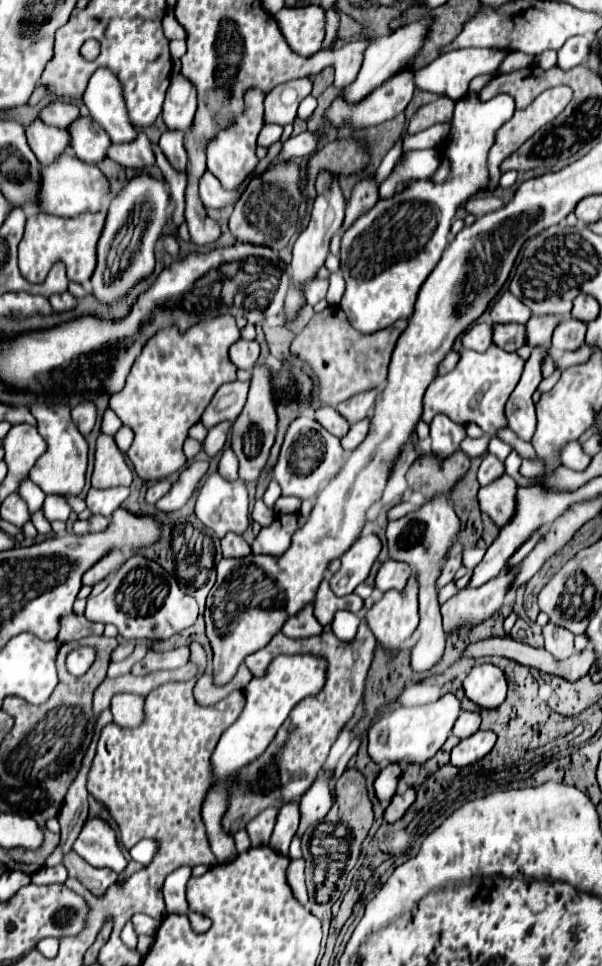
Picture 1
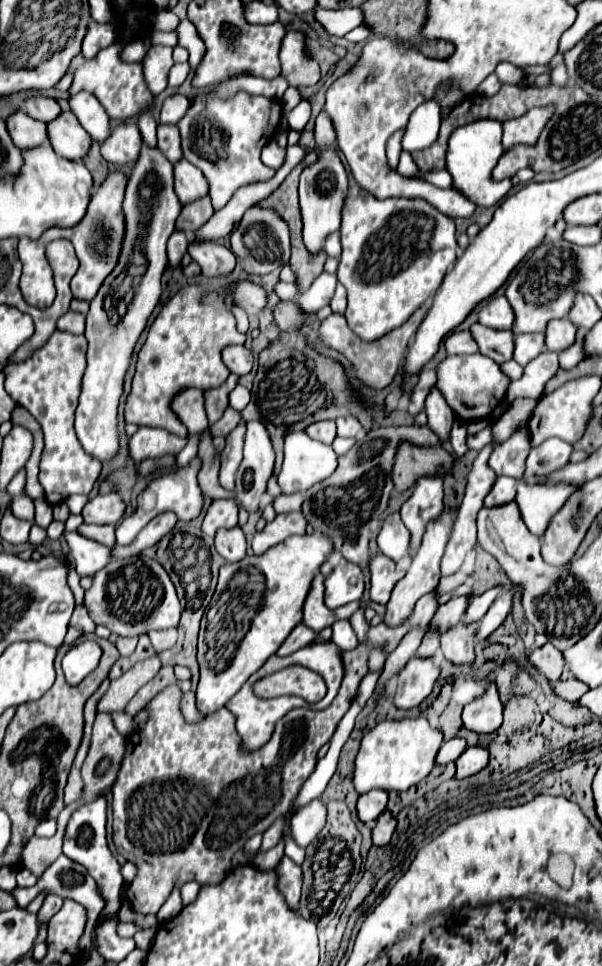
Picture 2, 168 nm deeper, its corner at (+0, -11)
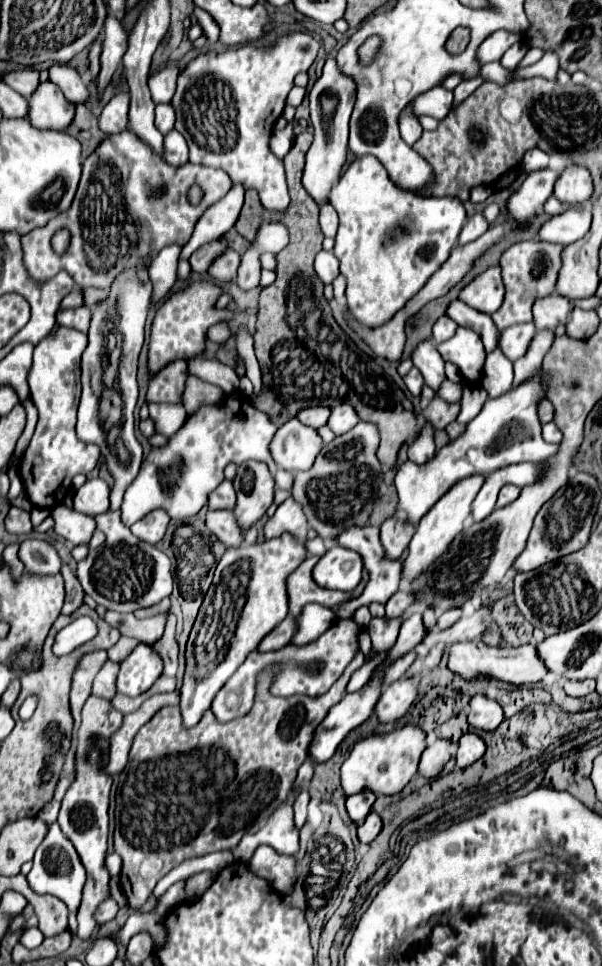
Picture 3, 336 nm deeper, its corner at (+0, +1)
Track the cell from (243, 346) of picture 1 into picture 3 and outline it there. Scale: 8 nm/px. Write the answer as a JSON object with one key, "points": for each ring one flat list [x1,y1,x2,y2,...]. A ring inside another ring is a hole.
{"points":[[218,323,218,325,212,325,208,329,208,339,214,343,224,343,228,337,232,337,232,333,230,333,226,323]]}

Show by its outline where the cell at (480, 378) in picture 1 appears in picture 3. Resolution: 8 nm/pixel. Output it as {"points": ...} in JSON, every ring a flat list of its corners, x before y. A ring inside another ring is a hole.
{"points":[[458,327,454,337,450,337,448,341,438,345,438,351,444,361,452,361,458,365,458,369,466,381,470,381,470,383,480,381,486,353,484,353,484,345,482,345,478,333,474,333,474,329]]}

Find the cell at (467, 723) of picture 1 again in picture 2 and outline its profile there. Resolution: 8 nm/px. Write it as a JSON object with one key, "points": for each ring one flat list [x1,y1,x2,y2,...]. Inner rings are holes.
{"points":[[454,737,450,741,444,741,440,751,438,751,438,757,436,757,436,763,450,763,450,761,456,761,464,751,466,751,466,739,462,737]]}

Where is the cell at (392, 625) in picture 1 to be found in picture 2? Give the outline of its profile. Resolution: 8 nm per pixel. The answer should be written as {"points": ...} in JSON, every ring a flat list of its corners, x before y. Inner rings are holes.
{"points":[[454,513,450,517,450,521,446,523,444,519,438,519,438,521,432,521,428,527,426,527,426,533,424,533,424,539,422,539,422,545,418,549,418,553,412,557,412,565,408,569,408,573,404,575,404,579,400,579,392,591,392,597,386,605,386,613,384,613,384,625,390,625,390,627,398,627,402,625,402,621,408,621,410,619,410,613,414,611,414,605,416,601,430,593,432,589,436,589,438,581,440,581,440,559,444,555,444,547,446,547,446,541,450,537,450,529,452,529,452,521,454,521]]}

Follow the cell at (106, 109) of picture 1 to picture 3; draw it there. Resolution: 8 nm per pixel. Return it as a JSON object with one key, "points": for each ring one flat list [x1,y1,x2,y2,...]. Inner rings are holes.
{"points":[[54,63,48,69,48,73,50,73,50,81,62,89,62,93,66,95,68,101,84,103,88,99,88,89,86,89,82,77,78,75,78,71,74,67]]}

